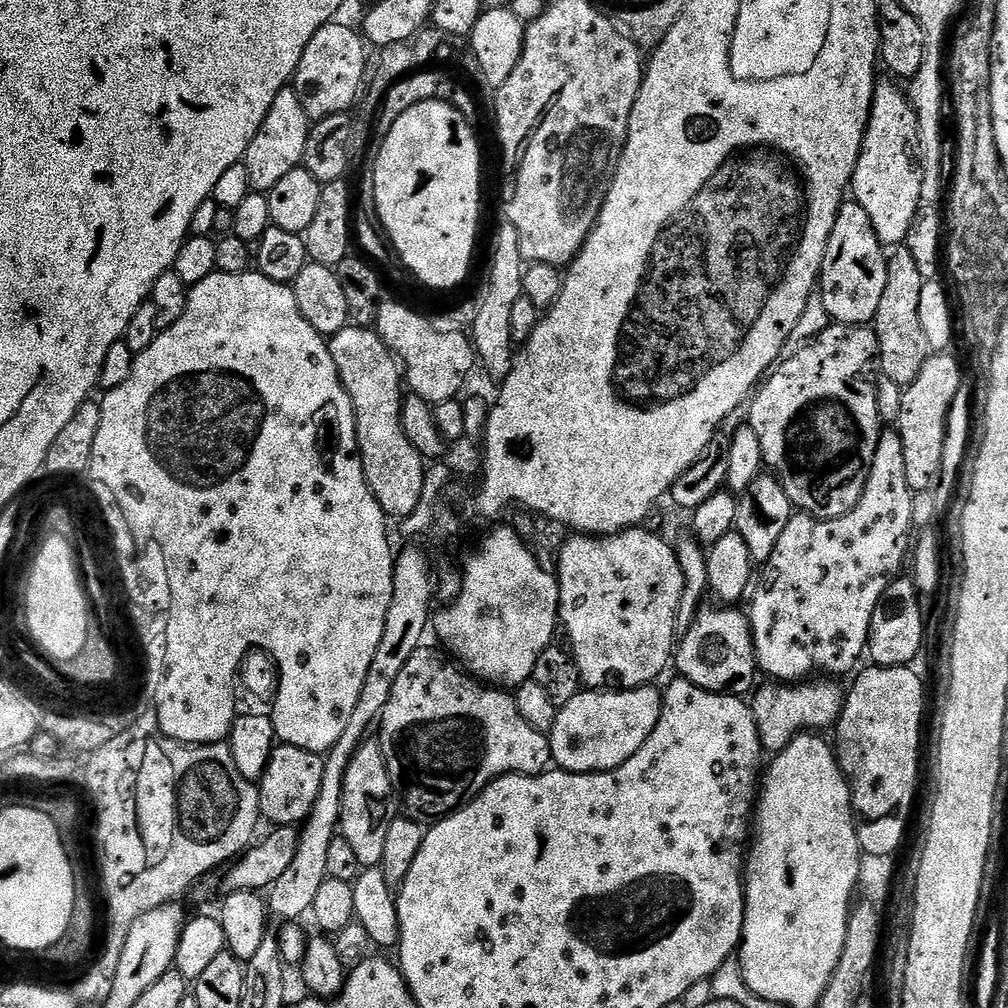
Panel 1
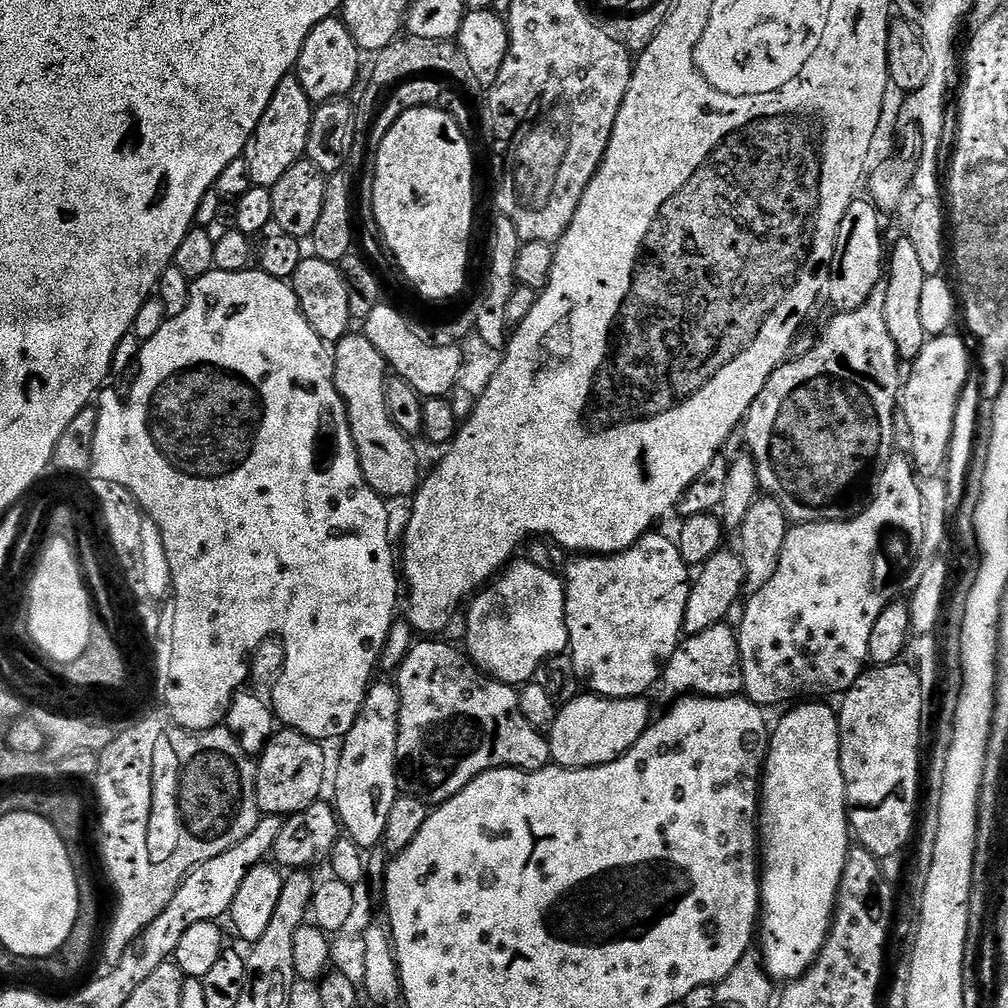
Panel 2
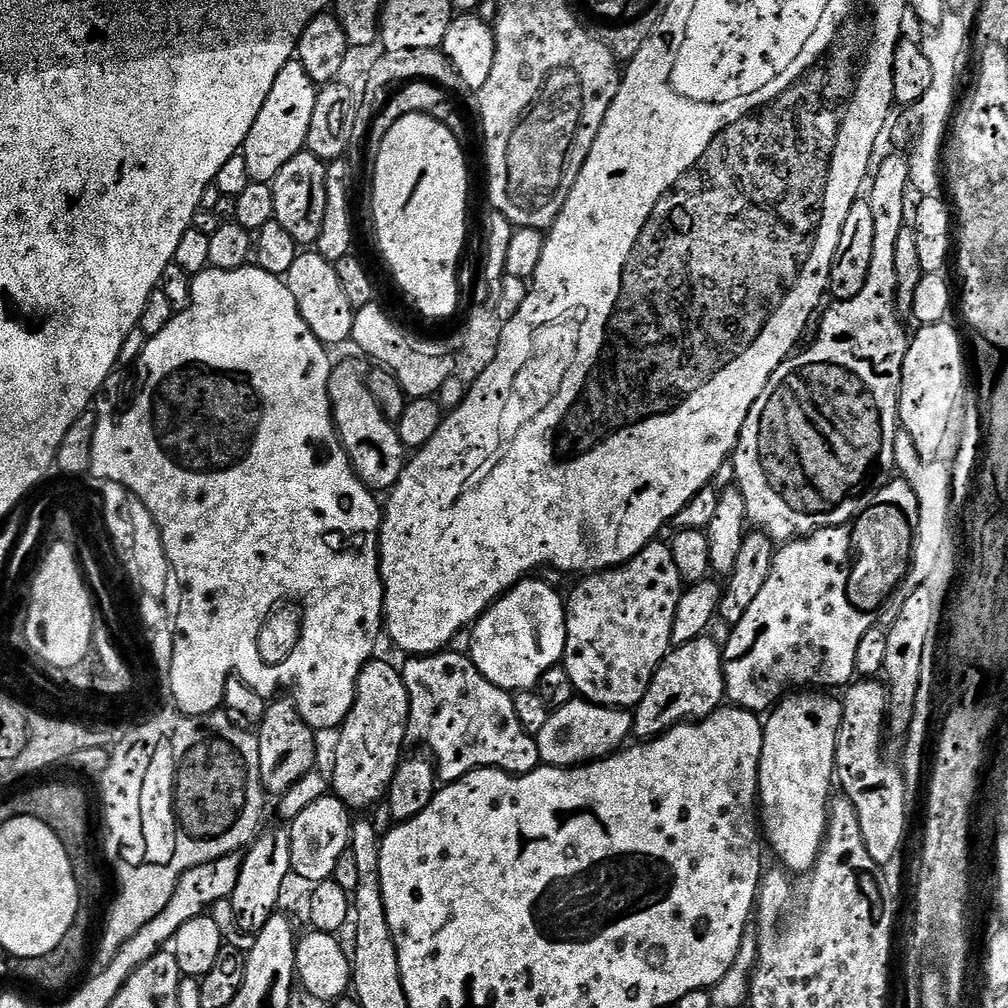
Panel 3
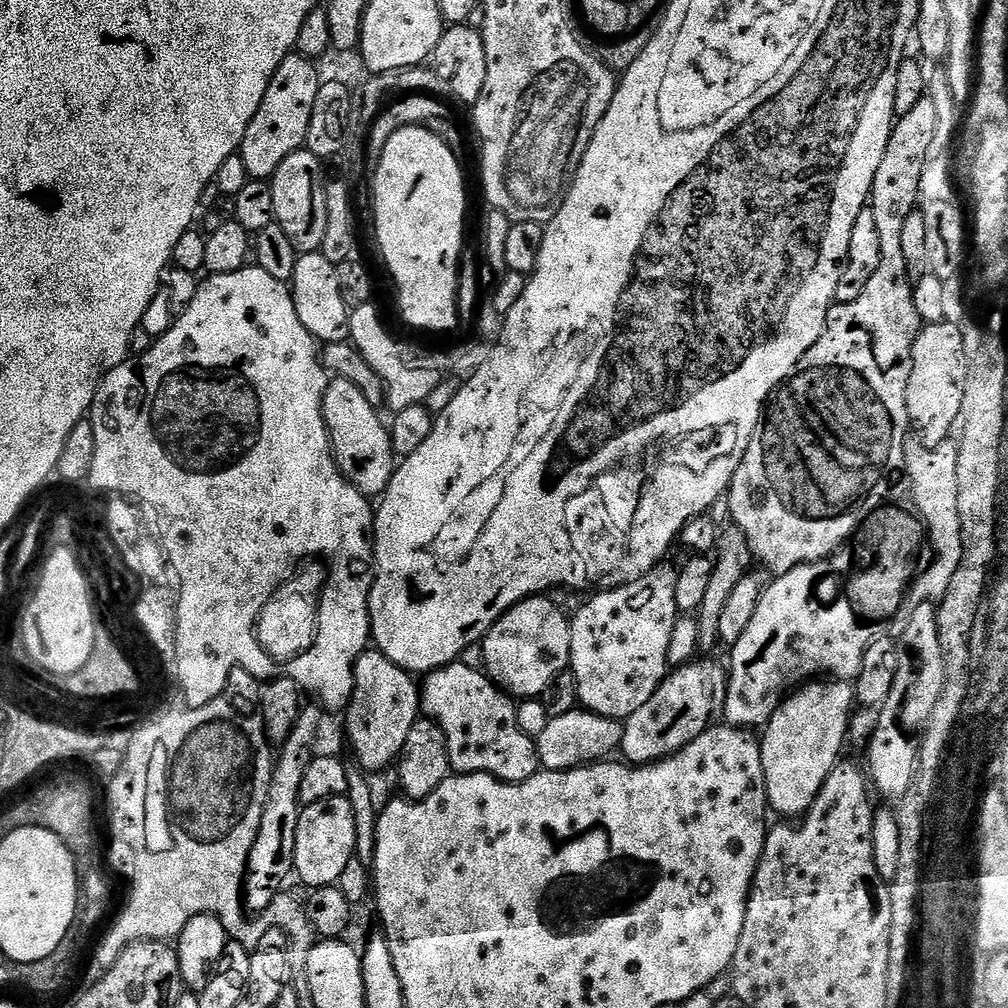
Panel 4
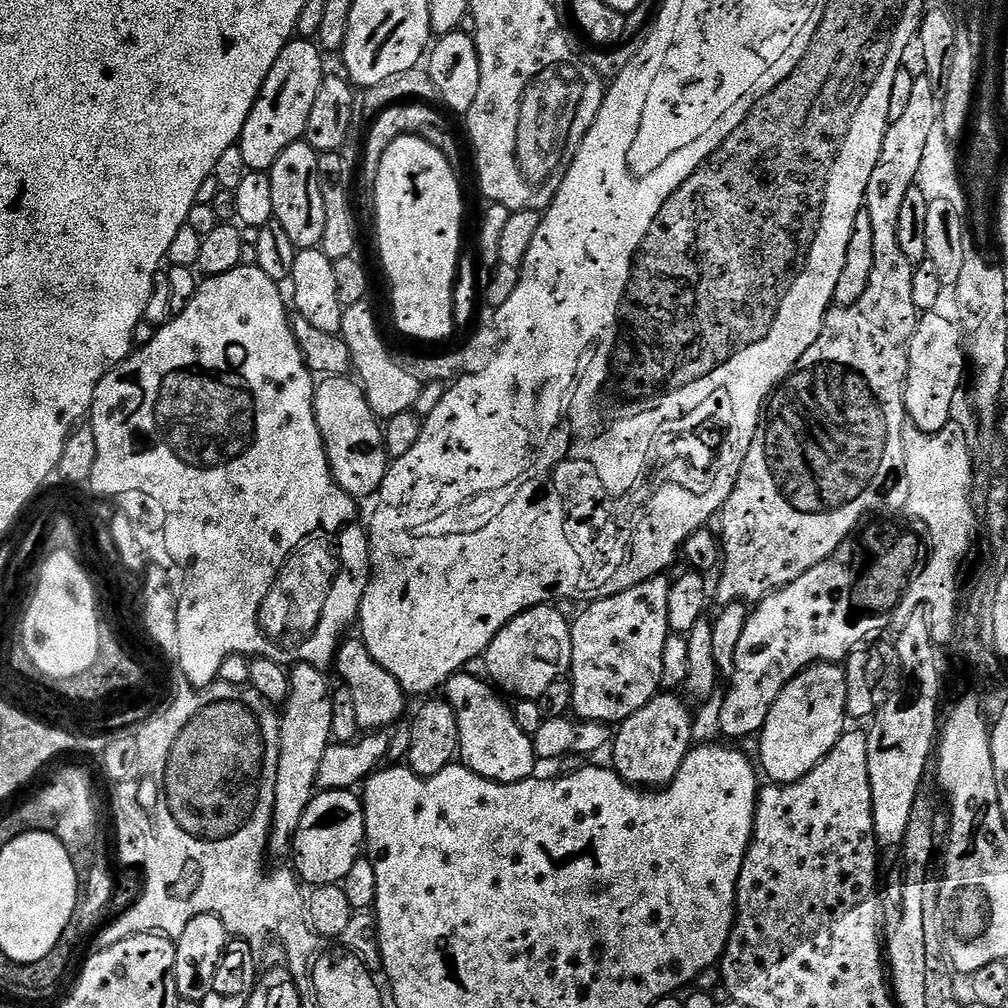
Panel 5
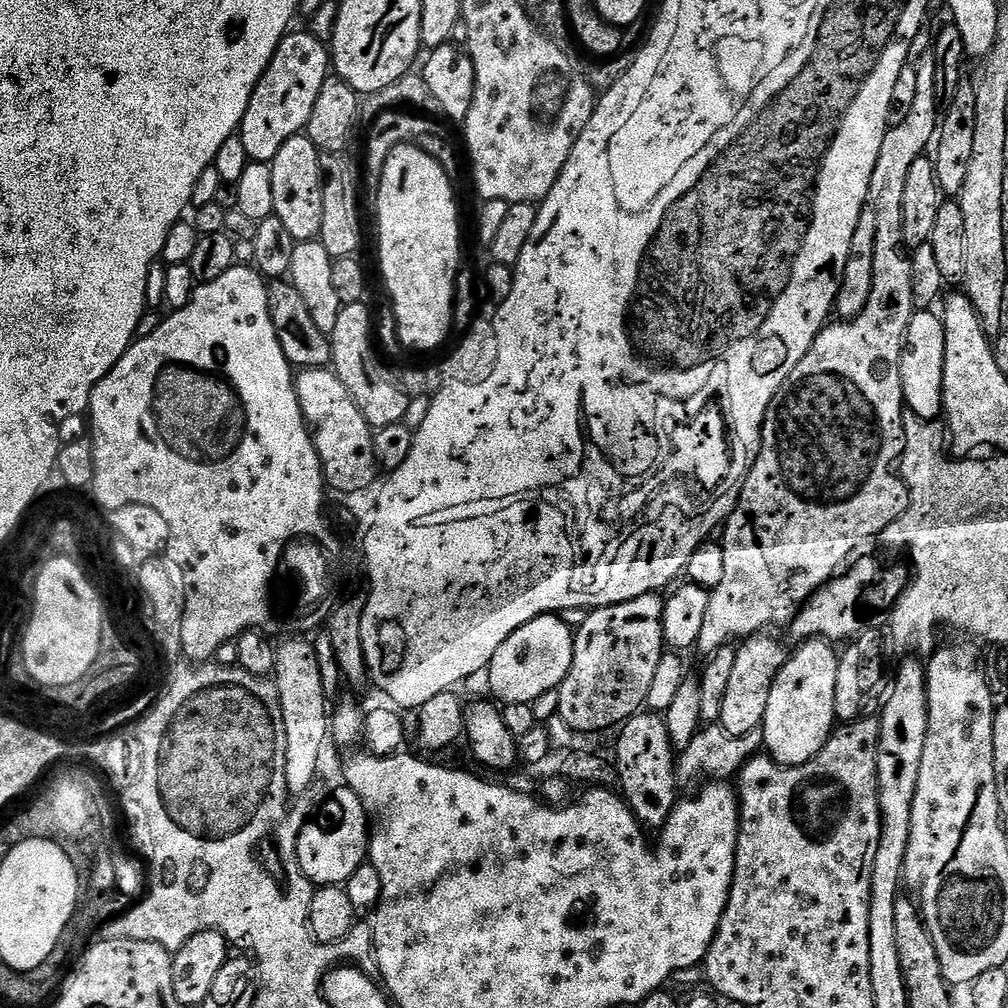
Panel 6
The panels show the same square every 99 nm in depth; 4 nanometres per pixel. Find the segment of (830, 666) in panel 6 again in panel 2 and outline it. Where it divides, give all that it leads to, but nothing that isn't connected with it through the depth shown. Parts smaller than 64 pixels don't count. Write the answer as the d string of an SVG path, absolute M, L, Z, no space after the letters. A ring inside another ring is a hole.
M800 702L789 707L788 712L781 718L770 732L768 755L764 758L762 787L758 801L758 840L762 845L762 875L760 876L760 907L762 909L762 927L758 932L758 944L764 947L763 971L768 971L779 982L797 980L807 972L808 967L816 961L824 949L824 940L832 926L832 918L836 910L836 891L840 888L840 878L844 867L848 864L850 851L850 825L848 823L848 806L844 798L844 779L840 769L840 717L837 709L828 702Z

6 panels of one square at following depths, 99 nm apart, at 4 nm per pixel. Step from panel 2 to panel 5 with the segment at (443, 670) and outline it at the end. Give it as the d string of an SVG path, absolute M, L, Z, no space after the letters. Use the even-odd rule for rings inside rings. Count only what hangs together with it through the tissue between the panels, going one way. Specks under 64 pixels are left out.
M461 670L448 679L442 692L458 718L459 763L474 774L500 784L517 784L537 775L538 757L533 737L519 728L509 701L487 679L479 680L468 670Z

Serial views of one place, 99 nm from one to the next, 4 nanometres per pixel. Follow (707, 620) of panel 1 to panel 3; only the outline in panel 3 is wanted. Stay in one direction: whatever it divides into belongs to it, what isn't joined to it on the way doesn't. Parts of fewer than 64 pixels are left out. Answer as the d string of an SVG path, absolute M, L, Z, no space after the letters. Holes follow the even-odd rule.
M711 635L699 636L694 642L675 645L668 657L658 666L642 702L636 705L632 718L632 731L640 738L655 738L663 732L669 732L675 724L685 723L689 718L693 721L703 720L705 716L716 711L725 703L724 691L724 653L721 645L711 640Z

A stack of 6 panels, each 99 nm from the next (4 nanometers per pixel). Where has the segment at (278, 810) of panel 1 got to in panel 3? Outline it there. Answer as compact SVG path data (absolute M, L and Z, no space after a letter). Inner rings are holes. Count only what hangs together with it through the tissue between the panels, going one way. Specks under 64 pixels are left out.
M273 699L265 707L256 732L260 781L265 793L273 798L285 796L300 778L306 778L306 774L317 767L317 733L304 721L304 712L297 706L295 699L280 699Z

